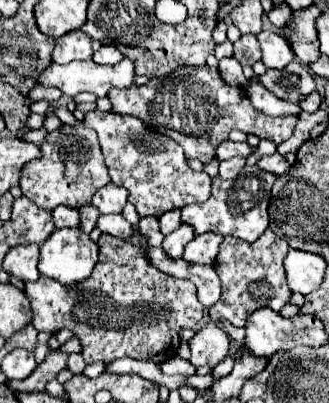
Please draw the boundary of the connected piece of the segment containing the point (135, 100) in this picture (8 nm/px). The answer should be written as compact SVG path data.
M179 66L167 76L151 78L143 86L133 86L133 90L111 90L109 100L115 114L141 118L153 132L169 136L171 140L181 144L189 160L197 158L203 164L215 158L217 146L229 138L229 132L233 128L281 144L293 134L297 122L297 118L293 116L273 118L255 110L245 90L229 86L221 78L221 74L209 66Z

